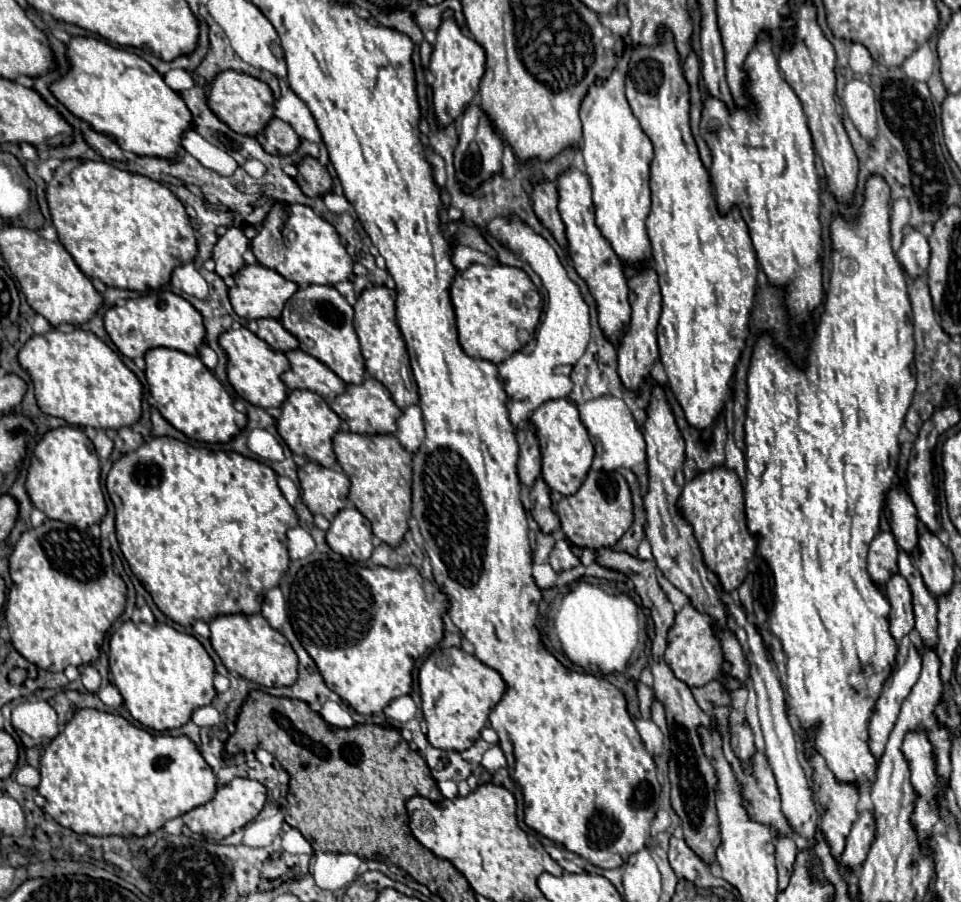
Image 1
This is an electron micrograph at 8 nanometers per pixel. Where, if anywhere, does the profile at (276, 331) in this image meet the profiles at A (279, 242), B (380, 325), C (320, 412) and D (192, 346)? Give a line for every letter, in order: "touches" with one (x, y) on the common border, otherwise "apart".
A: apart
B: apart
C: apart
D: apart

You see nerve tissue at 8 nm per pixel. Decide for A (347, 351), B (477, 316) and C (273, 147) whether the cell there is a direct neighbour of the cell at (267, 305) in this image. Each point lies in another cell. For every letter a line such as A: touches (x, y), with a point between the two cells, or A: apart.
A: touches (287, 301)
B: apart
C: apart

